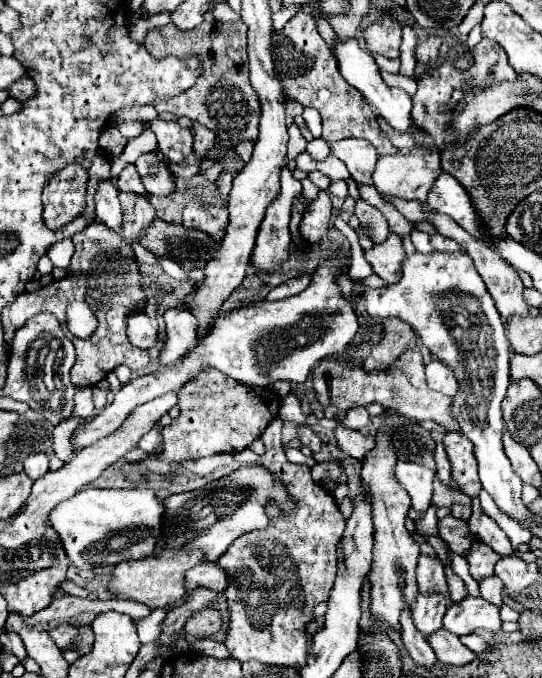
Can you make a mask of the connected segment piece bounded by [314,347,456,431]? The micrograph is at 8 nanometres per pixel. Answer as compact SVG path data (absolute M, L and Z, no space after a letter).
M418 347L402 353L394 361L394 365L382 373L368 373L350 361L324 359L314 369L314 389L318 393L318 401L322 407L334 405L340 409L352 409L352 407L364 407L376 401L382 407L400 411L404 417L412 421L430 419L442 425L446 431L456 431L456 419L452 419L452 397L440 395L426 387L424 373L422 373L422 355Z

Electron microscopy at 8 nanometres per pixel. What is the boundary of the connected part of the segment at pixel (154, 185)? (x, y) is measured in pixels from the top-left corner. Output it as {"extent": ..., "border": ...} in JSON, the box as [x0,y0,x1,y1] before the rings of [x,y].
{"extent":[134,151,176,199],"border":[[[160,151],[140,155],[134,165],[142,179],[142,185],[152,197],[162,199],[176,191],[176,179],[170,171],[170,163],[164,159],[164,155],[160,155]]]}

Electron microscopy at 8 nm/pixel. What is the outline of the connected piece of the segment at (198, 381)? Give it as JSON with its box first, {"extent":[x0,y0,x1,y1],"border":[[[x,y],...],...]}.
{"extent":[132,369,278,477],"border":[[[206,369],[188,381],[178,393],[178,417],[162,429],[162,451],[132,463],[140,471],[172,477],[184,461],[210,457],[216,453],[238,453],[264,433],[264,427],[278,415],[278,395],[262,389],[248,387],[228,379],[216,369]]]}

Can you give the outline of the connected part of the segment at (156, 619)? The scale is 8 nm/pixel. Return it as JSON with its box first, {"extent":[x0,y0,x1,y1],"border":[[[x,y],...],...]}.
{"extent":[135,608,166,644],"border":[[[158,608],[153,610],[148,617],[142,618],[135,623],[142,644],[157,640],[161,633],[161,621],[165,619],[166,615],[166,609]]]}

